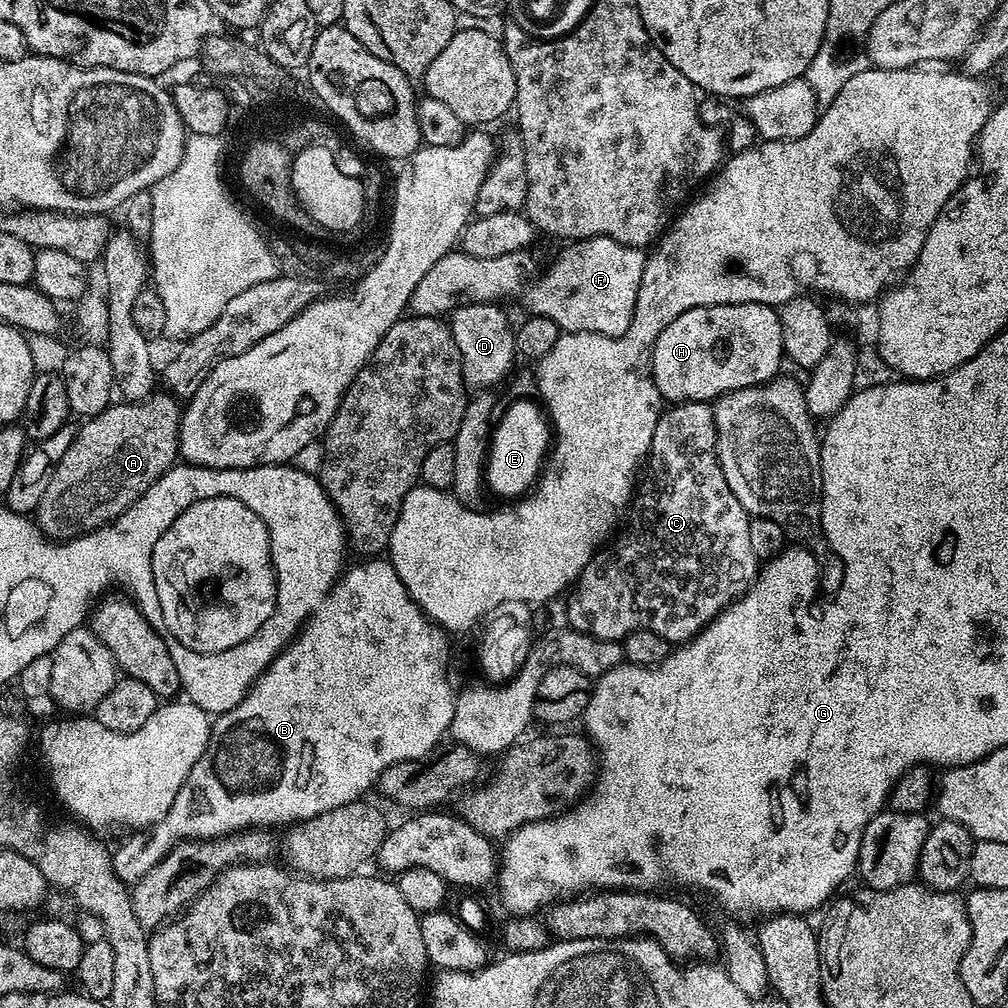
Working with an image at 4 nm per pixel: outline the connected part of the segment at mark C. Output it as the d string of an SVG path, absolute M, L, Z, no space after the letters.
M711 403L672 404L661 411L658 426L654 426L654 438L646 457L646 471L639 481L638 491L630 501L630 507L626 512L626 523L619 529L619 532L611 541L611 544L613 543L612 553L609 556L604 556L605 554L592 556L590 562L580 571L578 583L571 589L570 595L572 597L568 600L566 624L576 632L597 636L603 640L623 641L628 633L645 628L667 640L669 645L679 646L694 639L719 612L723 612L729 604L737 600L751 586L758 571L758 561L754 550L750 550L750 517L742 506L742 502L738 502L738 498L734 498L734 490L730 490L730 486L726 486L726 474L722 474L722 466L718 462L718 454L716 453L716 427L714 426Z

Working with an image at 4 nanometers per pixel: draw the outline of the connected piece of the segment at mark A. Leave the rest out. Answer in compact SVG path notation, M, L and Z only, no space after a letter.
M153 394L143 402L113 402L108 405L106 410L102 410L97 416L87 417L87 419L81 423L84 425L82 425L81 428L77 427L75 429L70 446L66 450L66 454L62 454L58 466L52 471L52 477L46 486L46 494L42 494L42 500L38 502L34 513L34 523L45 536L57 542L61 540L73 540L76 536L82 536L86 532L95 532L96 529L102 527L103 524L109 524L110 521L117 520L163 472L167 472L169 468L177 463L178 453L180 451L182 404L181 401L177 400L176 397L171 394L160 395L161 394Z

